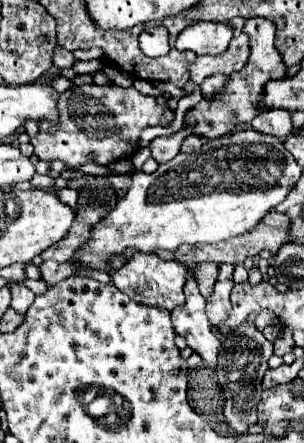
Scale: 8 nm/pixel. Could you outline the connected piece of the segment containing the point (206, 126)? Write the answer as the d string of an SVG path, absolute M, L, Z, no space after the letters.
M260 17L246 19L244 33L248 33L248 37L250 37L250 59L248 59L246 67L242 67L238 73L230 75L230 83L226 83L226 87L218 93L218 97L214 97L212 101L202 99L194 109L190 109L186 113L184 123L192 125L196 135L220 137L220 135L234 131L234 127L238 127L242 123L250 123L260 113L258 101L260 101L266 81L286 77L286 67L282 63L282 57L274 49L272 23L268 19L260 19Z

